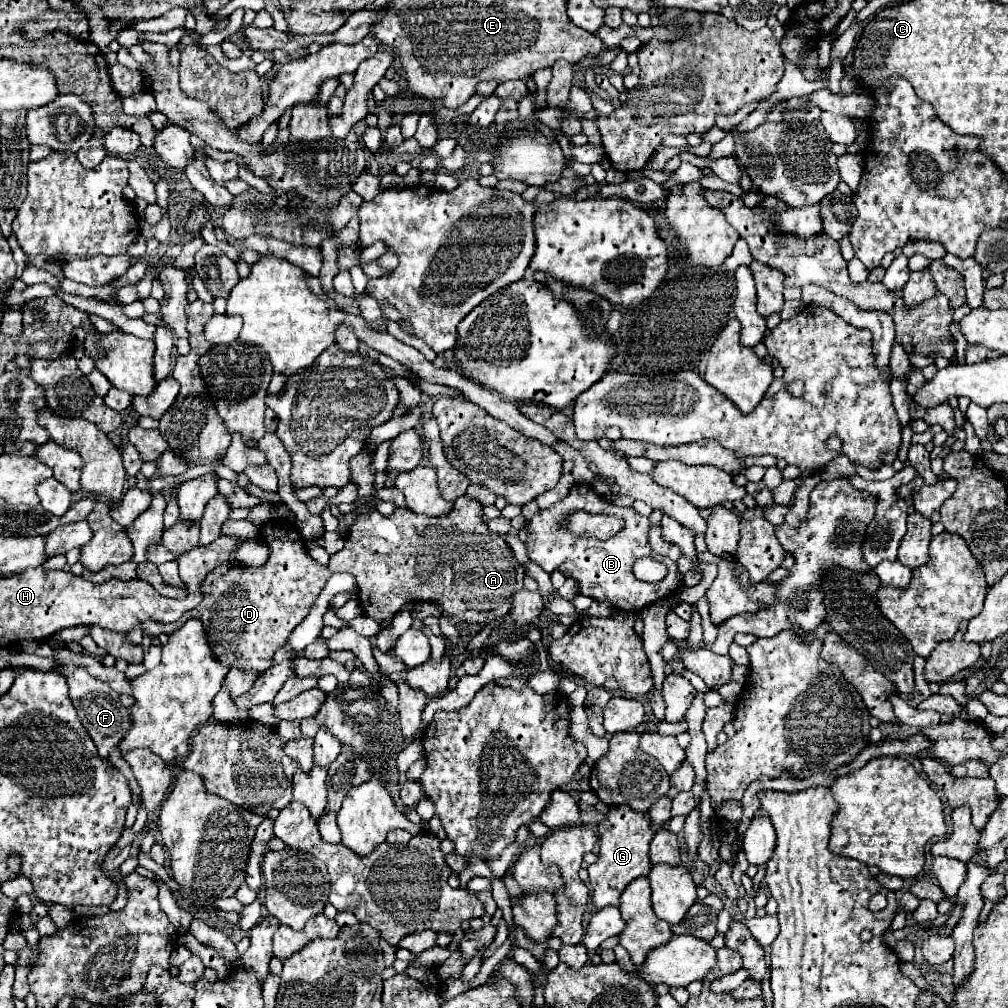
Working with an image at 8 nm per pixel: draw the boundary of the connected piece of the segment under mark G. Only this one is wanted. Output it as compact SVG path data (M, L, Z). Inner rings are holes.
M613 806L603 822L597 826L599 830L599 858L591 864L589 884L591 884L591 902L595 910L605 906L619 906L619 898L629 882L639 876L647 876L651 872L649 864L649 842L653 838L653 830L649 826L647 814L637 814L629 806Z

